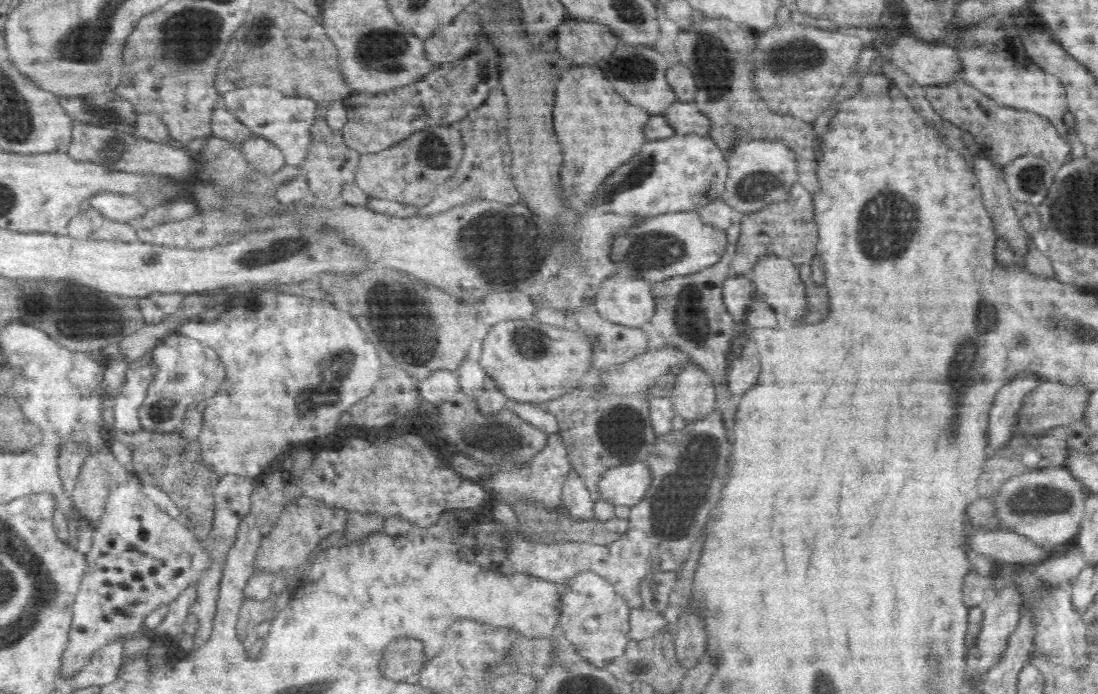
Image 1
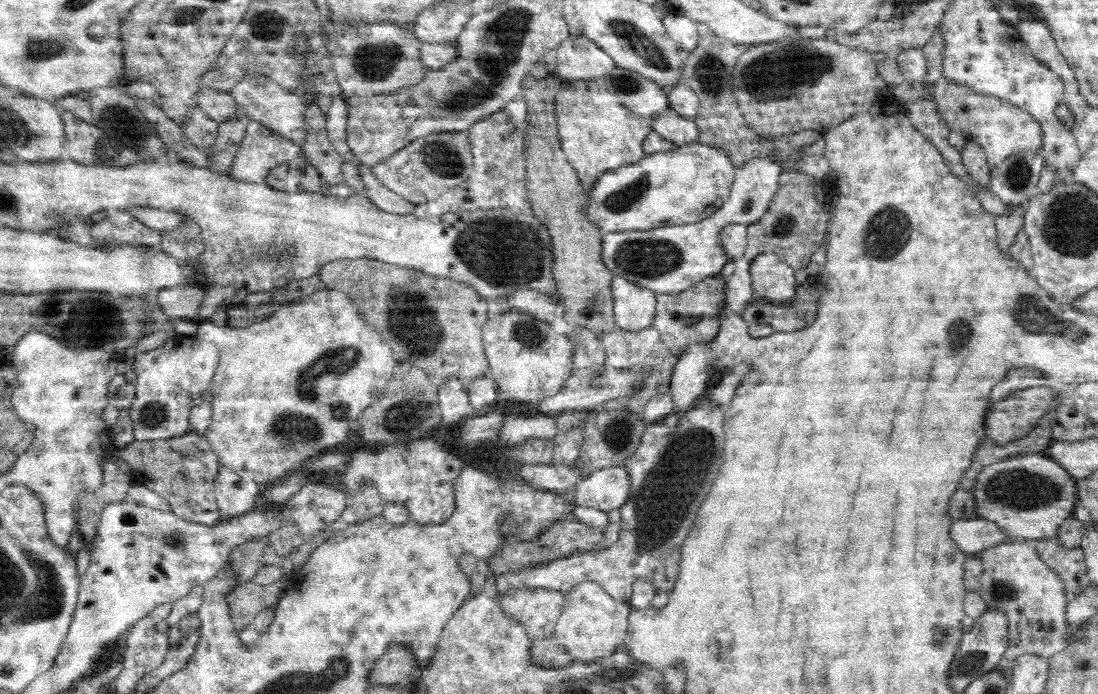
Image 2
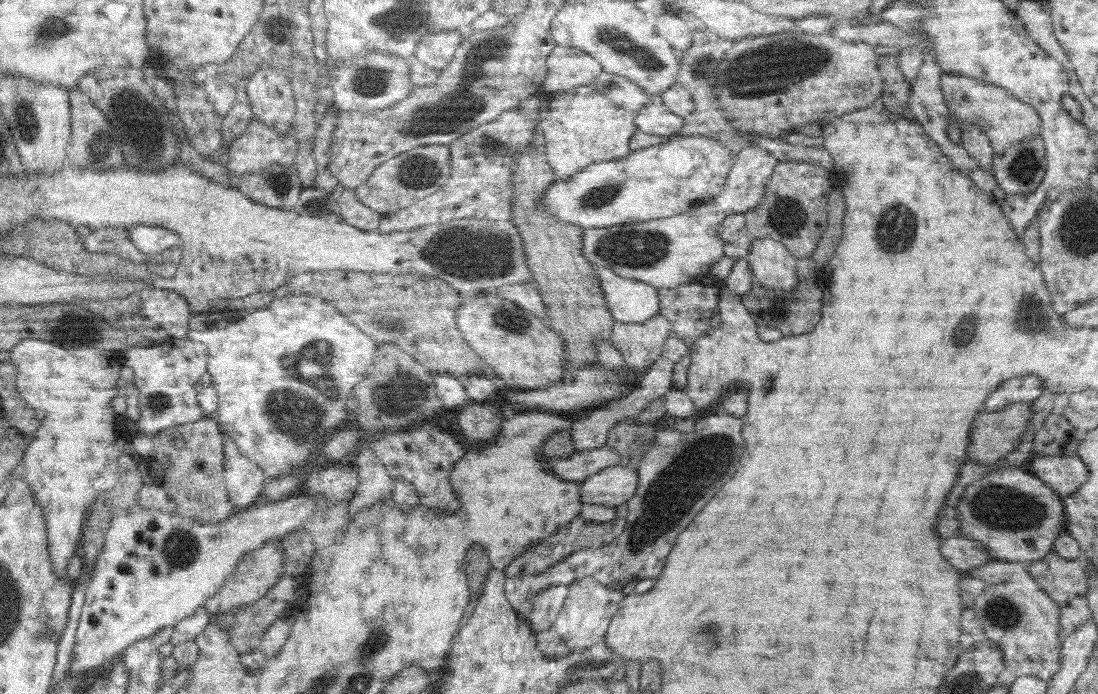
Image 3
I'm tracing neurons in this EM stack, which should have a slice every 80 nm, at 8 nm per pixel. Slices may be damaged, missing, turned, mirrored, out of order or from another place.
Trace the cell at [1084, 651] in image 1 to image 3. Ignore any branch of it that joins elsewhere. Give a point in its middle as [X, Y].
[1018, 612]

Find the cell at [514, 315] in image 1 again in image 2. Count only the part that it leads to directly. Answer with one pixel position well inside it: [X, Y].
[541, 306]

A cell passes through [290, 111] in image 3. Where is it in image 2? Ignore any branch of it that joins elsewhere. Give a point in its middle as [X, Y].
[277, 109]

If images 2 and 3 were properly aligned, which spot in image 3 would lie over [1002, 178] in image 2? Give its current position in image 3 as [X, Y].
[1010, 174]

